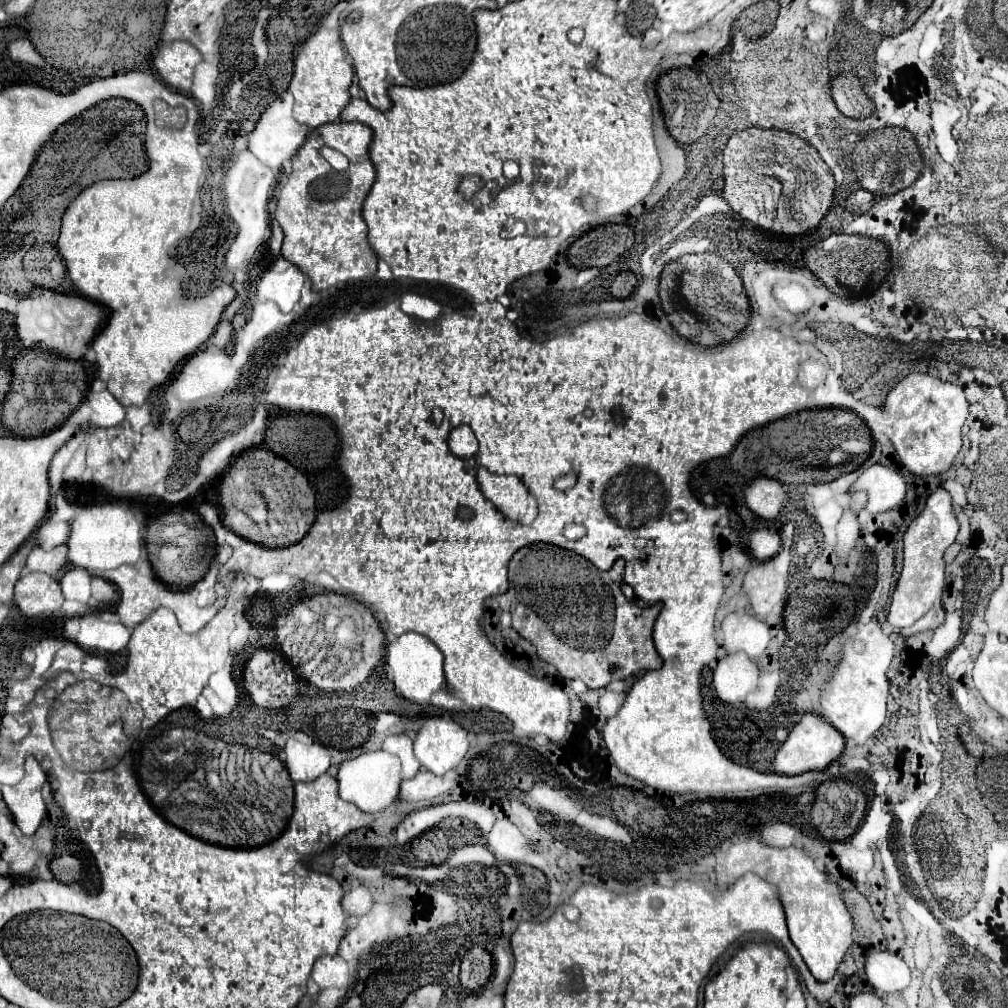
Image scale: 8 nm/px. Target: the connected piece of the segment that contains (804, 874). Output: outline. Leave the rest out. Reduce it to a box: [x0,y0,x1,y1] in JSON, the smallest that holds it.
[716,839,852,983]

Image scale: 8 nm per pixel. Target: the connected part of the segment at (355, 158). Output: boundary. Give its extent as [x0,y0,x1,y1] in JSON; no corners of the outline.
[276,123,378,291]

